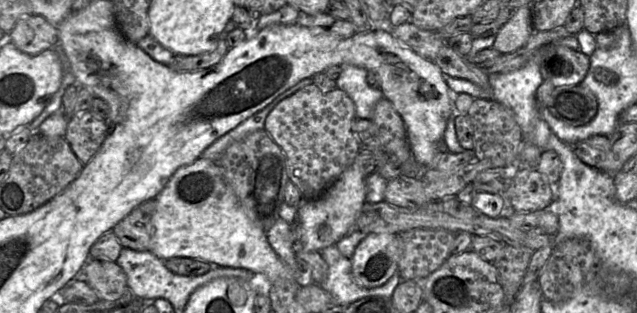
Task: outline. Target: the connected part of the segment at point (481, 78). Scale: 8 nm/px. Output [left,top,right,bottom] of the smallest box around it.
[435,43,495,100]

